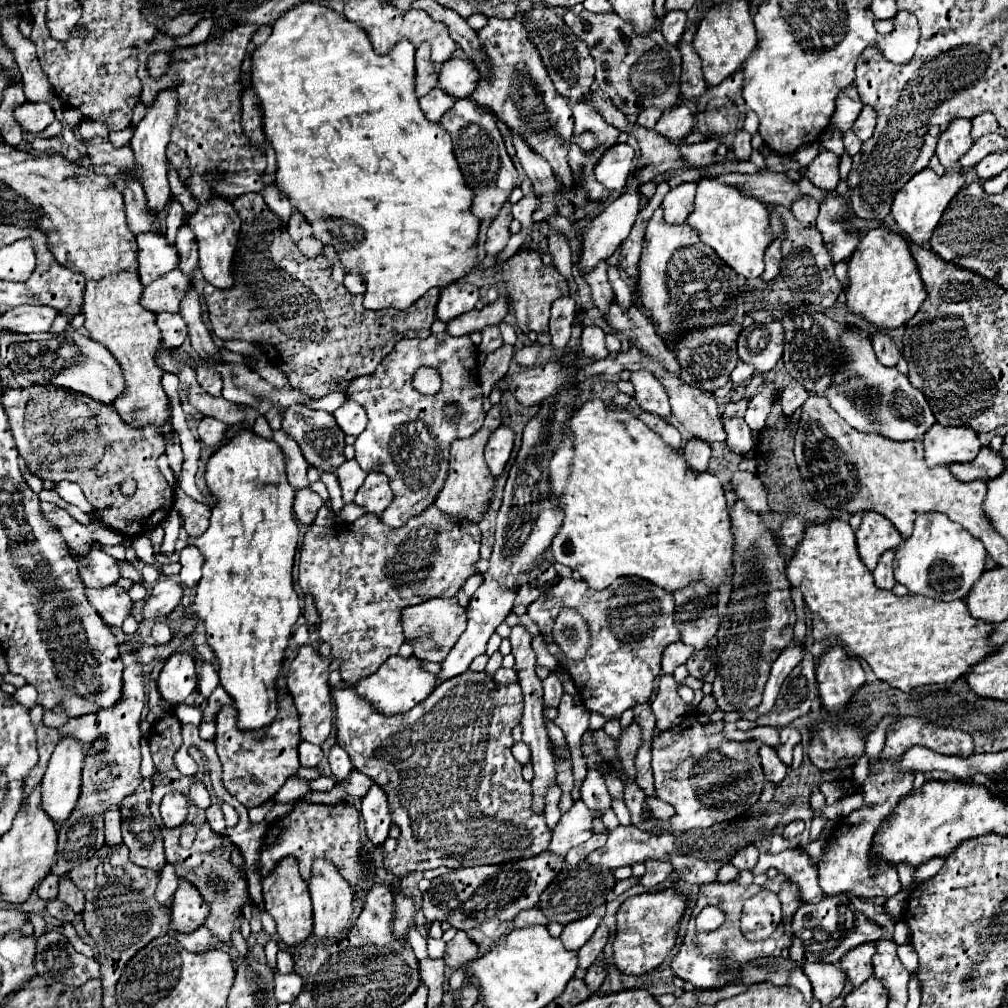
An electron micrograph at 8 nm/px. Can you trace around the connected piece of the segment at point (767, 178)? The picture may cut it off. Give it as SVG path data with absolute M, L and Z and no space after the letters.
M725 173L717 175L717 179L723 185L739 189L743 195L753 197L765 205L783 205L791 207L795 199L801 195L811 195L817 201L823 201L827 195L835 195L835 191L823 191L813 187L813 183L803 177L799 183L791 181L783 173L755 173L755 175L743 175L743 173Z

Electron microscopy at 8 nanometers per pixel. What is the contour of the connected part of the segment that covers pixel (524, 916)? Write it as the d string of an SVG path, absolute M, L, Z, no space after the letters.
M533 907L533 909L527 909L527 911L521 911L515 919L513 919L513 927L519 929L519 927L525 927L525 925L547 925L549 919L547 915L543 915L543 911L539 907Z

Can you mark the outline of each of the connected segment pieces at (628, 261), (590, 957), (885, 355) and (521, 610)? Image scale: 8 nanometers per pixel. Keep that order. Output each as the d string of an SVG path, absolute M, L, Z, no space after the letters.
M659 183L659 185L657 185L655 197L639 211L637 221L635 221L635 225L633 225L633 229L631 229L631 233L629 233L629 237L627 237L625 243L621 245L619 267L621 267L621 269L631 277L631 281L635 283L635 289L633 289L633 303L635 303L647 317L651 317L651 315L643 309L643 305L641 305L641 301L639 301L639 289L637 289L637 283L639 283L639 255L641 255L641 249L643 249L645 227L647 227L647 223L649 223L653 211L661 205L661 201L663 201L663 197L667 195L669 189L671 189L671 187L669 187L667 183Z
M601 923L601 927L591 935L591 939L577 953L579 955L579 967L581 969L587 969L599 957L599 953L603 951L607 939L609 939L609 929L607 929L607 925Z
M881 331L873 335L873 349L877 353L877 359L887 367L895 367L901 357L901 351L895 345L895 341L887 333L881 333Z
M523 585L523 587L517 591L515 607L513 607L513 611L521 617L521 623L523 623L533 635L537 635L537 629L535 629L535 623L531 623L531 621L527 619L527 607L529 607L537 597L539 597L539 589L529 587L529 585Z

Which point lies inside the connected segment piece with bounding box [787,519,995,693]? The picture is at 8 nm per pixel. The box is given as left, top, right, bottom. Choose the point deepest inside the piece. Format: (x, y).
(910, 641)

